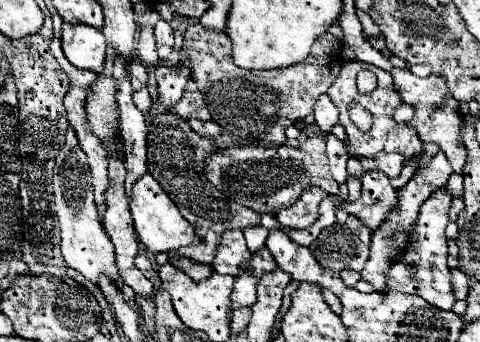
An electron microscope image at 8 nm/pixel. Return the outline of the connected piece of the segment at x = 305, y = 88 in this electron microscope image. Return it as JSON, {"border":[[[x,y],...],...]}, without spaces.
{"border":[[[334,22],[328,32],[318,36],[304,62],[276,70],[244,70],[232,62],[232,48],[226,32],[208,32],[200,24],[190,24],[184,34],[184,50],[180,52],[176,66],[188,62],[190,76],[196,78],[200,92],[212,92],[216,98],[216,112],[212,112],[212,120],[222,130],[228,130],[240,138],[286,144],[286,128],[312,114],[312,106],[318,96],[324,94],[340,74],[342,44],[342,28]]]}

